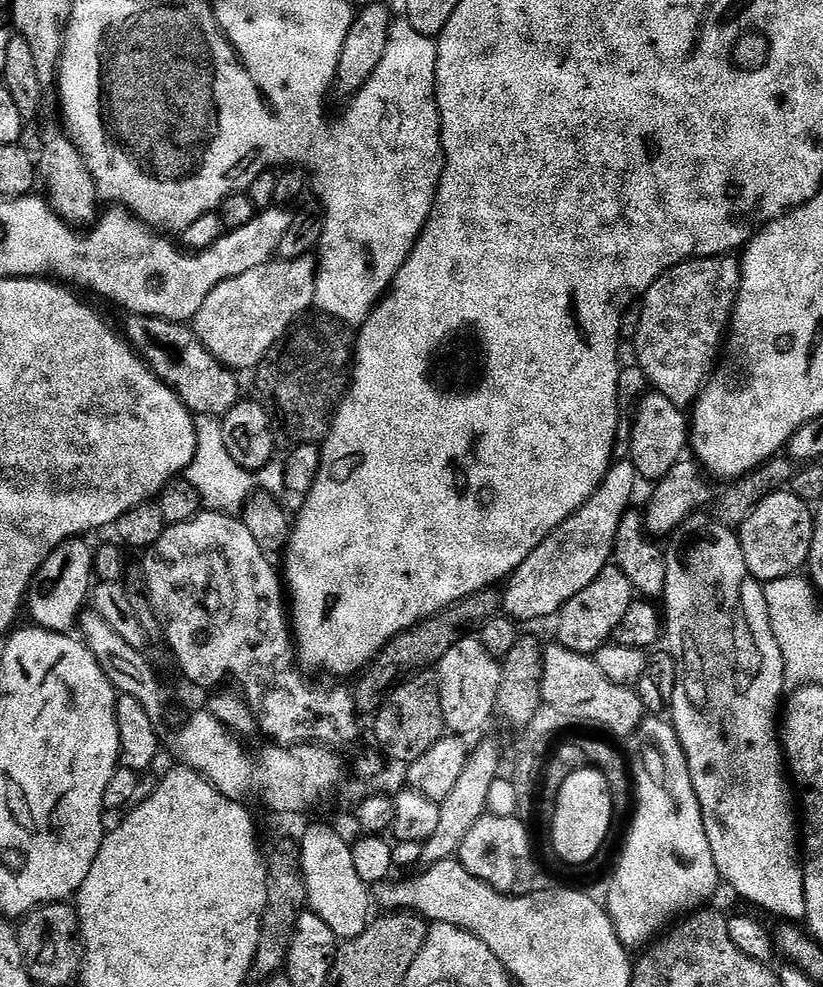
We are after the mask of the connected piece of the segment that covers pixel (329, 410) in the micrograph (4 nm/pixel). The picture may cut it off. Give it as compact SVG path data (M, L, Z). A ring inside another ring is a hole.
M305 315L285 332L283 340L265 354L255 373L259 403L268 409L292 446L323 445L328 439L354 367L353 333L330 316L312 315Z

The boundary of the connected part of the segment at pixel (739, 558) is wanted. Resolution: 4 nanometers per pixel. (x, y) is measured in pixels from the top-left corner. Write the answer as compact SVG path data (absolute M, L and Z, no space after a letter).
M693 514L681 528L672 533L666 544L666 590L662 597L662 616L666 621L666 648L672 653L678 666L678 682L670 705L670 723L675 728L682 742L682 750L686 754L690 778L694 782L694 790L698 794L698 802L704 812L706 838L710 838L710 850L714 850L714 862L718 866L723 883L729 884L742 899L749 900L750 903L757 904L758 907L765 908L776 916L781 916L781 921L800 922L806 917L806 898L802 852L798 847L798 808L794 803L793 785L786 775L786 761L782 751L782 741L778 735L778 717L782 712L782 697L786 692L782 650L770 626L764 584L755 580L747 569L739 535L711 515L708 515L709 517L700 515L704 514Z

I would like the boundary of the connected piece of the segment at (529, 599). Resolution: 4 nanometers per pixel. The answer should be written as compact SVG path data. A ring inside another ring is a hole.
M613 463L612 467L608 469L608 479L601 482L594 495L569 520L559 524L524 559L522 566L518 566L516 571L508 577L506 581L508 589L503 589L502 592L503 615L517 622L544 620L547 616L555 617L563 604L570 602L570 598L574 598L574 594L586 590L586 586L590 586L590 582L594 582L594 578L598 578L598 574L602 574L602 570L609 567L610 561L613 559L615 535L618 534L619 523L630 510L631 504L628 503L631 502L632 495L636 492L638 480L635 471L627 463L624 464Z

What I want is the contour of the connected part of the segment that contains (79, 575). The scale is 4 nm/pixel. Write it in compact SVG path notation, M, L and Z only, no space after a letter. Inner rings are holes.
M72 537L58 546L46 558L46 562L36 571L26 597L26 610L30 612L37 627L48 632L69 633L79 621L79 616L87 605L94 584L92 546L88 540Z

